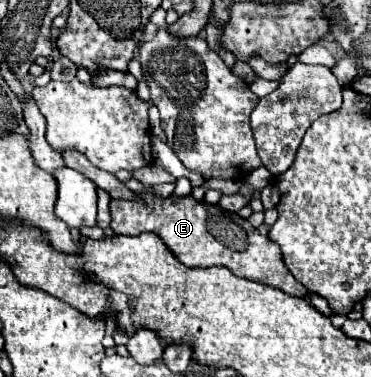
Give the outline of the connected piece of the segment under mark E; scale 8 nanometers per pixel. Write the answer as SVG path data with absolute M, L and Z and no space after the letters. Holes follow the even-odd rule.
M143 192L139 196L143 198L143 202L111 200L111 218L113 218L111 230L115 234L137 236L141 232L153 232L167 244L173 256L189 268L225 266L235 276L245 276L249 280L271 284L291 296L301 296L301 298L307 296L307 288L301 282L297 282L285 268L279 246L271 242L267 236L261 236L239 214L221 212L219 206L197 202L191 195L185 198L175 198L172 195L165 200L155 198L151 192ZM211 224L217 224L217 236L213 236Z

